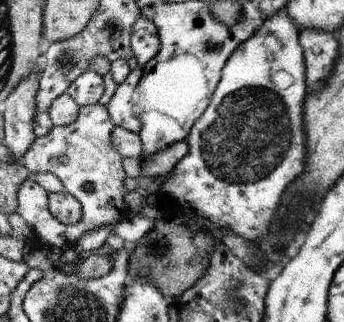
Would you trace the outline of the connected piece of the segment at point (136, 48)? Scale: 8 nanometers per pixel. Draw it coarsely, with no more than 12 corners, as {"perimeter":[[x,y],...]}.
{"perimeter":[[141,17],[131,45],[138,66],[145,68],[160,52],[156,23]]}

